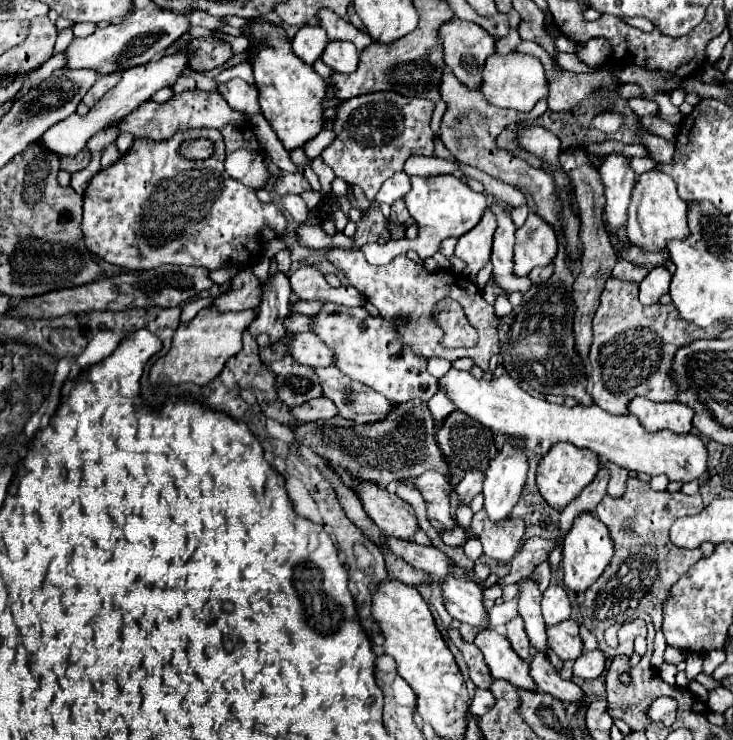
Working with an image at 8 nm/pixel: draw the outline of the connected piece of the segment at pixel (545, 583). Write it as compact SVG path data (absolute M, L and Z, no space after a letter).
M548 560L538 565L535 570L536 576L538 576L538 585L541 593L545 591L545 589L549 586L552 571L550 570L550 566L548 564Z

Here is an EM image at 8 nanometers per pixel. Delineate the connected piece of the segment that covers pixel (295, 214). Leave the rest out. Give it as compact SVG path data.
M284 196L284 198L282 198L282 208L284 208L296 222L306 222L306 220L308 220L306 202L304 202L300 196Z

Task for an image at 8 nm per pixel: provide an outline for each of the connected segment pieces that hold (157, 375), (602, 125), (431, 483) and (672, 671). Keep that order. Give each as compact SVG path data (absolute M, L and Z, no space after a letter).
M214 306L200 310L194 320L178 326L178 330L174 334L172 350L166 356L158 358L156 364L152 366L150 382L158 384L164 378L168 378L172 384L192 382L192 384L204 386L204 384L212 382L222 372L228 358L242 350L242 334L252 324L254 318L256 318L254 310L220 312Z
M603 113L594 117L591 122L590 128L596 128L606 134L611 134L620 129L624 124L625 116L620 113Z
M428 470L422 476L418 476L412 482L424 496L426 506L428 506L428 518L436 518L440 520L446 530L452 528L452 520L450 520L450 506L448 506L448 494L452 490L448 476L436 472L436 470Z
M664 662L662 666L660 666L658 673L660 677L667 683L671 685L675 685L675 678L678 673L677 667L674 664L668 664Z

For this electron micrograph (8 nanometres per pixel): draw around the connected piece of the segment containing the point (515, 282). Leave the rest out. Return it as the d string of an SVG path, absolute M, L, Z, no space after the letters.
M494 204L498 228L496 228L496 234L494 234L494 248L492 248L492 256L490 256L490 262L494 266L492 278L506 294L512 294L512 292L524 294L524 292L528 292L532 282L530 282L528 276L516 276L514 274L512 256L514 256L514 244L516 244L516 238L514 238L516 226L512 224L512 220L504 212L504 208L510 208L510 206Z

